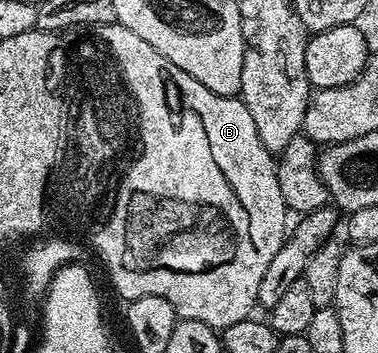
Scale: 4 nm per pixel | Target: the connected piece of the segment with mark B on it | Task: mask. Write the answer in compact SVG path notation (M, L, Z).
M119 23L87 25L81 29L62 29L59 33L53 33L52 49L48 49L48 57L44 57L44 73L60 73L58 85L52 91L52 95L56 95L58 105L60 105L60 116L59 136L56 137L56 148L52 154L52 164L48 166L48 172L45 173L44 185L41 185L40 224L36 227L36 234L59 235L61 238L75 239L77 242L83 243L93 250L96 248L100 252L101 259L104 260L105 267L108 268L108 277L112 280L112 285L116 288L117 295L124 297L123 300L125 302L136 301L146 295L158 295L162 299L166 299L170 303L170 307L174 307L177 318L186 321L201 321L217 331L222 331L226 327L230 327L230 323L249 320L251 313L248 312L251 309L255 310L257 308L258 286L262 284L262 275L266 271L266 267L270 267L270 259L274 259L274 255L278 255L278 251L284 245L284 238L286 236L284 213L286 214L286 206L282 199L282 191L278 187L276 161L273 154L268 153L262 147L262 139L258 139L258 127L254 127L254 119L250 119L250 111L245 107L239 96L223 97L206 87L202 87L202 83L198 83L198 79L186 75L186 71L182 71L182 67L174 67L174 63L170 63L170 59L158 55L158 51L154 51L154 47L150 47L150 43L146 43L146 39L138 39L138 35L134 35L134 31L130 31L125 25Z

